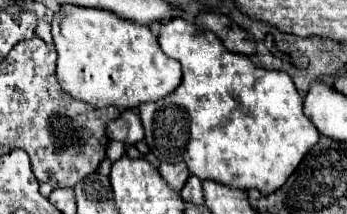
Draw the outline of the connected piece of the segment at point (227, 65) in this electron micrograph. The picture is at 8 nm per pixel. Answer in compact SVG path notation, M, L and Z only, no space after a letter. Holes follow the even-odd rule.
M181 17L161 25L159 45L165 55L177 59L183 67L181 85L161 101L141 103L139 117L145 129L145 141L159 161L183 161L187 169L199 179L211 179L227 187L243 191L259 189L263 195L277 191L287 177L297 169L307 151L319 141L319 131L303 115L303 99L297 93L287 73L267 71L257 67L249 57L237 55L221 47L219 39L211 33L197 29ZM249 73L261 73L249 87Z

